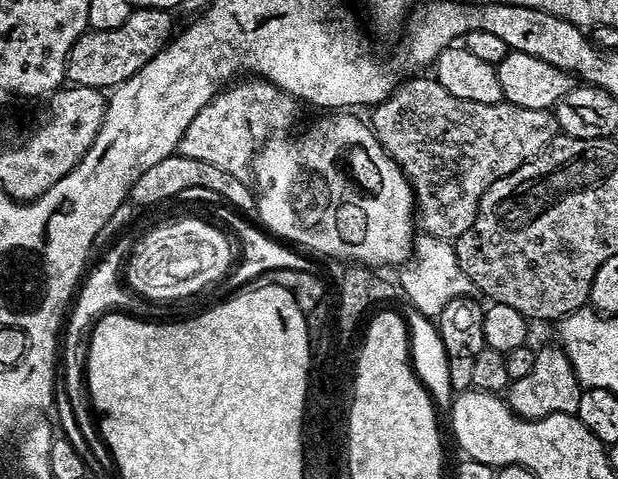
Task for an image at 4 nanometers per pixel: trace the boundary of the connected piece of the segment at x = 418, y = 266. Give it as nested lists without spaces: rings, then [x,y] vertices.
[[[425,233],[419,234],[412,243],[412,254],[406,260],[402,271],[402,287],[400,283],[400,291],[410,298],[409,306],[417,310],[420,314],[427,317],[437,317],[444,309],[444,305],[448,305],[448,301],[453,299],[465,299],[475,294],[472,281],[468,277],[468,273],[464,273],[464,269],[460,269],[460,261],[456,261],[456,253],[454,252],[453,242],[449,239],[441,239],[440,237],[432,237]]]

